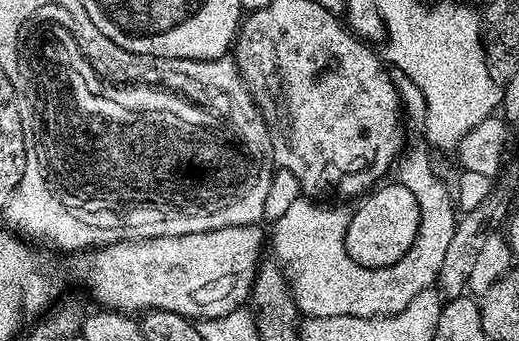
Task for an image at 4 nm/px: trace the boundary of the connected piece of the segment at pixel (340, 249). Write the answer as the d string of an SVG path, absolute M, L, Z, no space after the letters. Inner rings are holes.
M411 163L401 176L403 186L413 193L419 206L419 232L405 257L388 267L362 267L353 262L347 255L343 238L351 220L352 208L318 207L318 202L310 198L295 199L279 215L275 223L275 232L270 232L269 247L275 250L274 262L278 263L287 278L287 288L295 298L295 305L304 316L312 319L328 319L329 317L345 317L353 315L357 319L374 319L390 317L398 311L405 310L423 291L430 291L436 286L441 273L441 261L445 261L445 253L449 249L449 241L453 241L453 233L457 226L457 210L451 204L451 195L447 187L435 176L435 171L427 163Z

